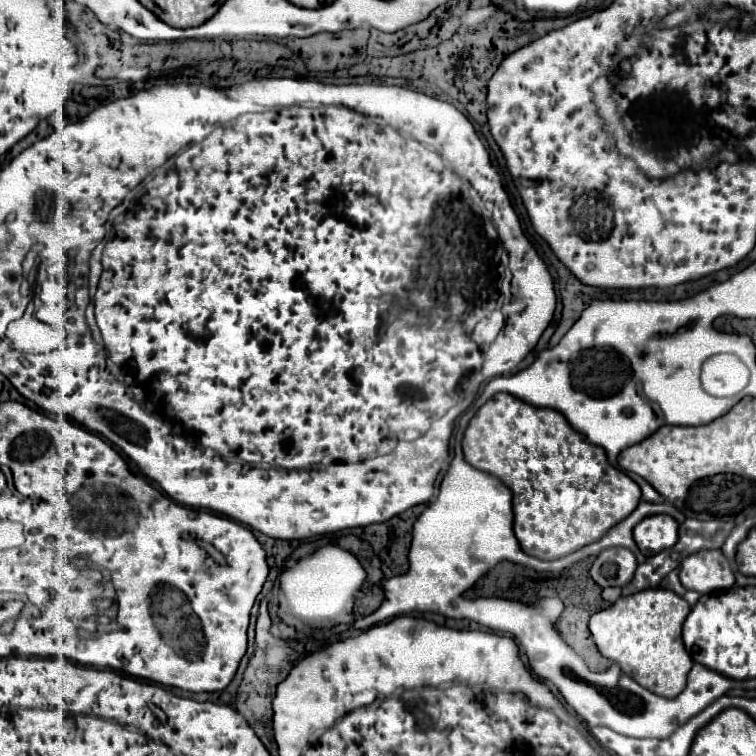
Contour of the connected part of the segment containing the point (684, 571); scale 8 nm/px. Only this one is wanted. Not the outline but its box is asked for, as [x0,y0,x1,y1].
[680,550,734,594]

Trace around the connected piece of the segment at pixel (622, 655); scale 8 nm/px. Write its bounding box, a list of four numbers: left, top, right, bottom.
[590,588,692,698]

